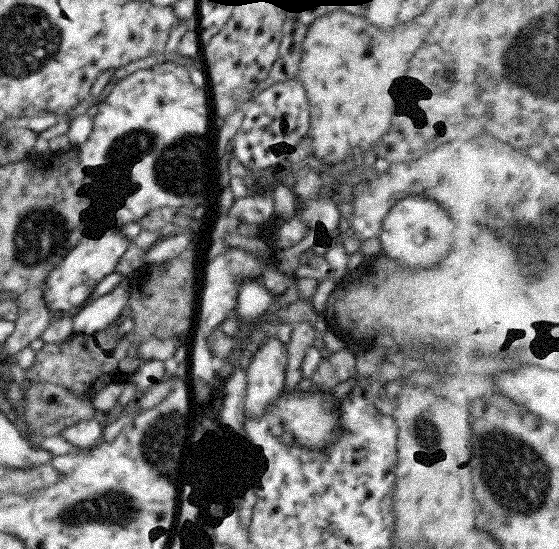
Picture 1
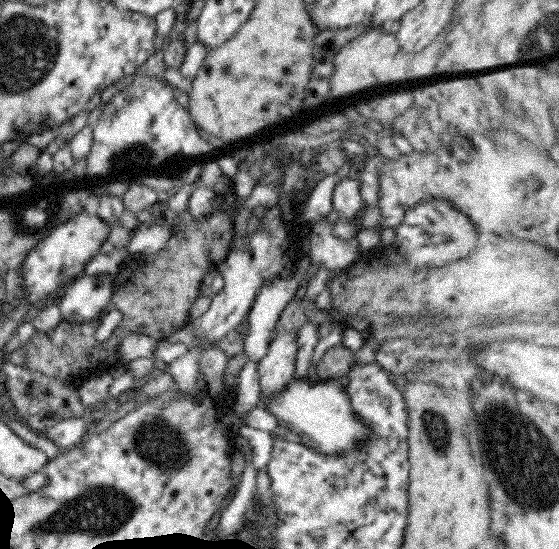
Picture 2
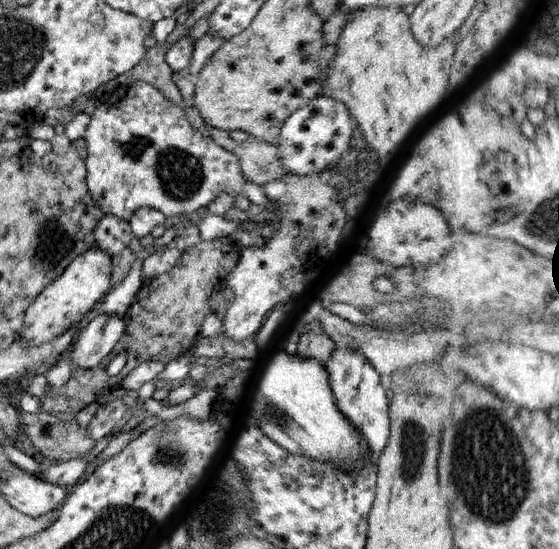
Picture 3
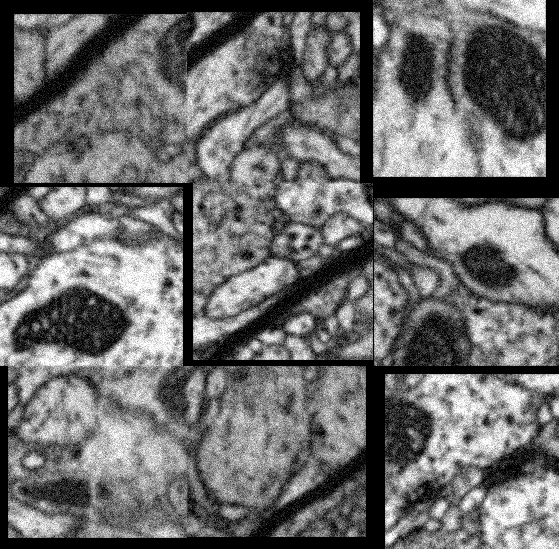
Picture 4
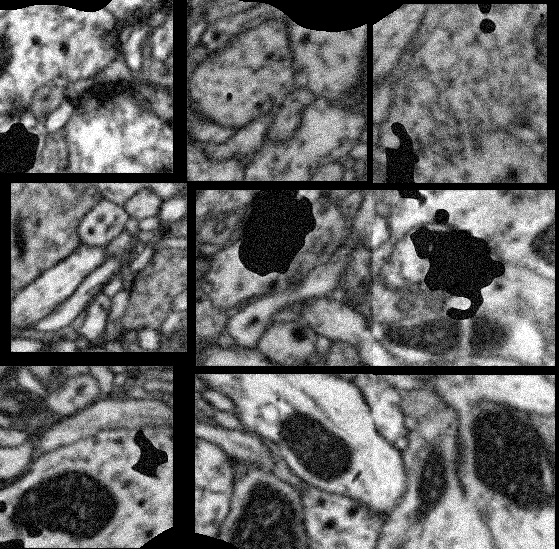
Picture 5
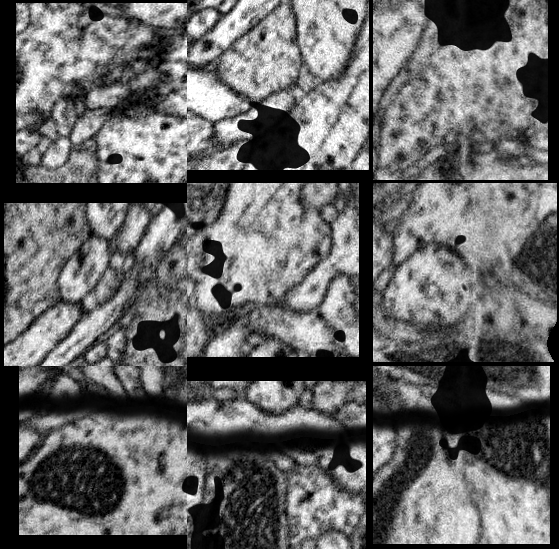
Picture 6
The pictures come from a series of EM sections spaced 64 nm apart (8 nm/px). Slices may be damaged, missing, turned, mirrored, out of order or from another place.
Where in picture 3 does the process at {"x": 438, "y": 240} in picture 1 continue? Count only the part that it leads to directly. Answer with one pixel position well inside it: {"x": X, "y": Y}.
{"x": 414, "y": 233}

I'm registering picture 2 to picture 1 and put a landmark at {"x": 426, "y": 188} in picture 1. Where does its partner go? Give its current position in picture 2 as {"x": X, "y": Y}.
{"x": 451, "y": 188}

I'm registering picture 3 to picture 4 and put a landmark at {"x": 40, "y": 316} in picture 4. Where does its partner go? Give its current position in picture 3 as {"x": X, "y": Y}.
{"x": 70, "y": 546}

